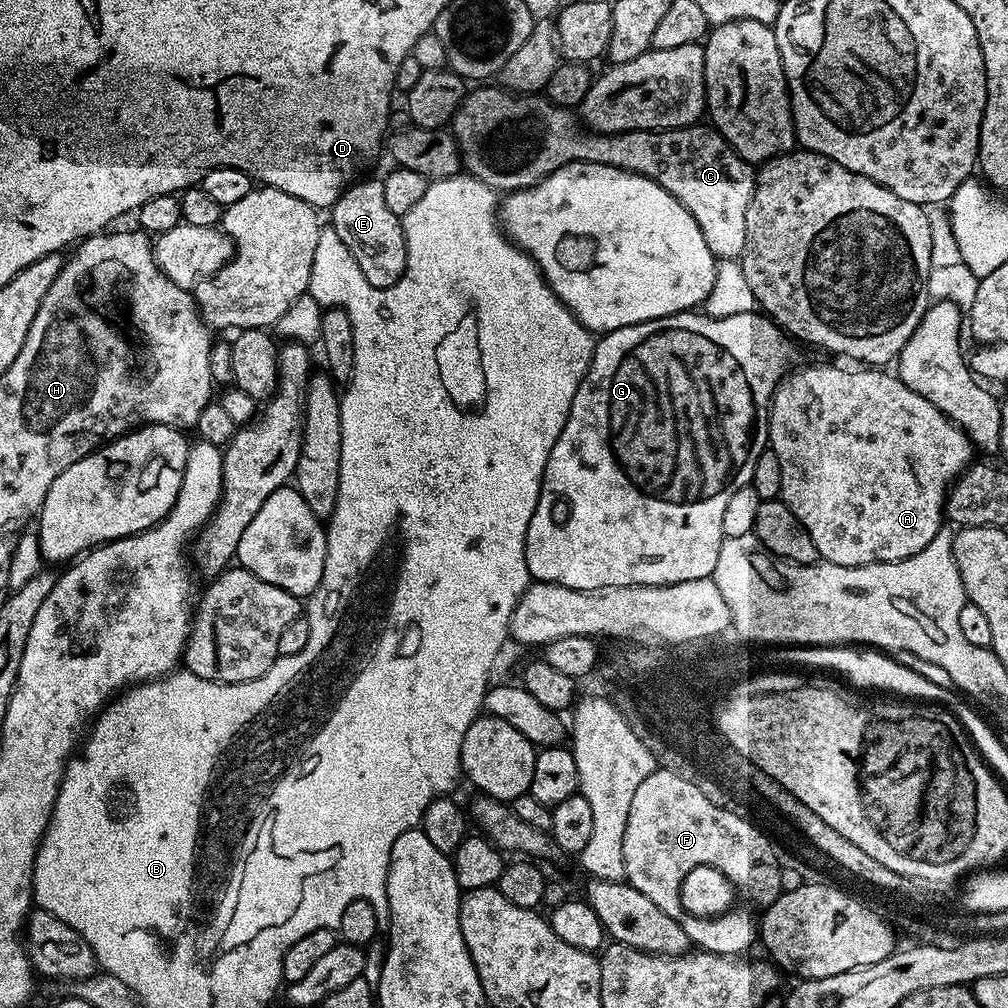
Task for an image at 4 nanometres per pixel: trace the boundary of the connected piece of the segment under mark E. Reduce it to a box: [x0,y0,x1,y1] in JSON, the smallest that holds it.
[330,179,408,288]

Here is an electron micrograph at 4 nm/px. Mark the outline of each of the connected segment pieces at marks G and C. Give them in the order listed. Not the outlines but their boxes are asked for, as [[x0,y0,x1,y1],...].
[[524,310,793,590],[450,86,756,261]]

